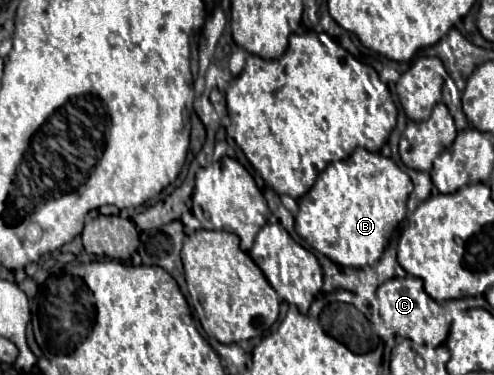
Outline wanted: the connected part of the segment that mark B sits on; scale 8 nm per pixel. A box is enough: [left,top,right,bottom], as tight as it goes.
[294,149,414,267]

